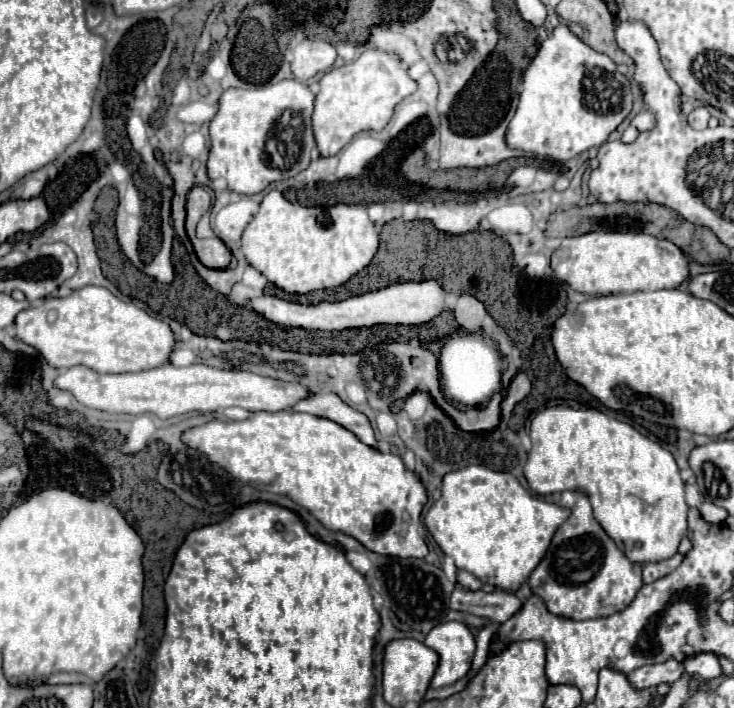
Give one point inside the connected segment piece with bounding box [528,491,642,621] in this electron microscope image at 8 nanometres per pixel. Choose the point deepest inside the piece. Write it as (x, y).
(583, 575)

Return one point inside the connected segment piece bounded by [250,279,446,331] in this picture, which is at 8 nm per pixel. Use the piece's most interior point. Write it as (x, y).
(412, 303)

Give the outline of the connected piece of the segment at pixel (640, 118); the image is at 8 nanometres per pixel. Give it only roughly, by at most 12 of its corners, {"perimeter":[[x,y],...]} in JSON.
{"perimeter":[[642,111],[632,119],[638,131],[648,131],[656,125],[650,111]]}

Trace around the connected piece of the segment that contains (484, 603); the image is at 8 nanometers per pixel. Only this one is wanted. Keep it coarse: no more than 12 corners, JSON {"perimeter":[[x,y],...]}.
{"perimeter":[[458,587],[450,607],[504,623],[522,601],[506,591]]}

